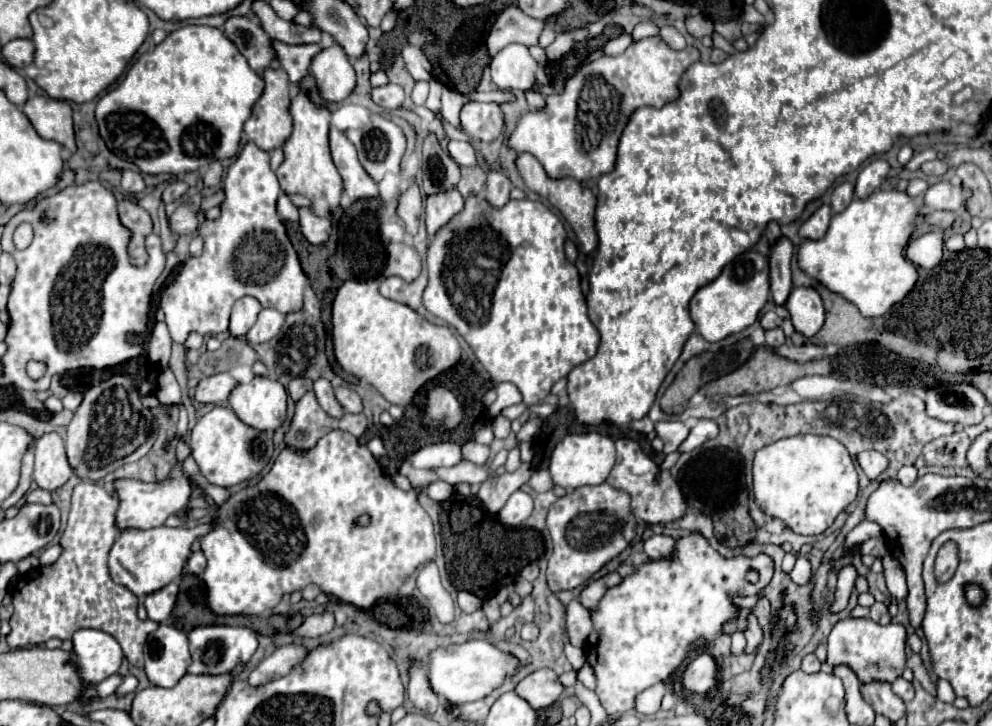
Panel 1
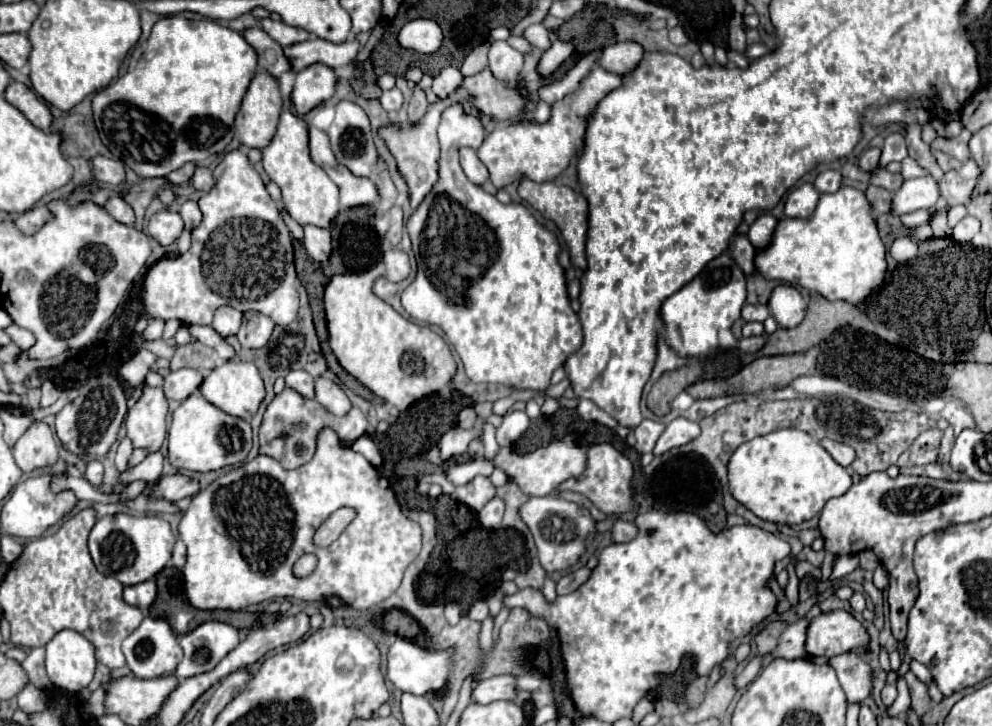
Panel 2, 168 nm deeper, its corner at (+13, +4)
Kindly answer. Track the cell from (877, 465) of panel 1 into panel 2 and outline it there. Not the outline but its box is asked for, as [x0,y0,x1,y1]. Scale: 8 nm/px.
[821,439,855,467]

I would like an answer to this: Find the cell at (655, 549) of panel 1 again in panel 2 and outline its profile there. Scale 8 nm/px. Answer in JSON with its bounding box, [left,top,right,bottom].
[613,519,639,543]

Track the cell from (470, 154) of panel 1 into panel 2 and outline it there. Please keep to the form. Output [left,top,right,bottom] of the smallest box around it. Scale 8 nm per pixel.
[459,147,489,185]

